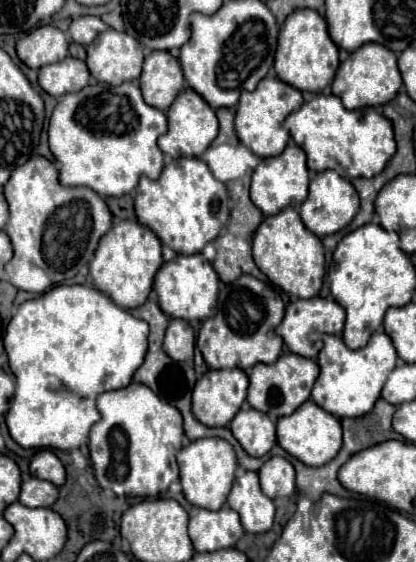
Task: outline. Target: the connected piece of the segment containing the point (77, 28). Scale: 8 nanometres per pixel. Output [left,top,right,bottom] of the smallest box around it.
[69,17,109,45]

